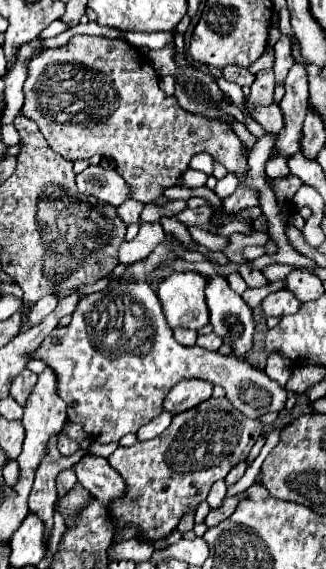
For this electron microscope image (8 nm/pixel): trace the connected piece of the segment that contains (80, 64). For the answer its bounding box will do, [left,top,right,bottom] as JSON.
[22,36,258,214]

